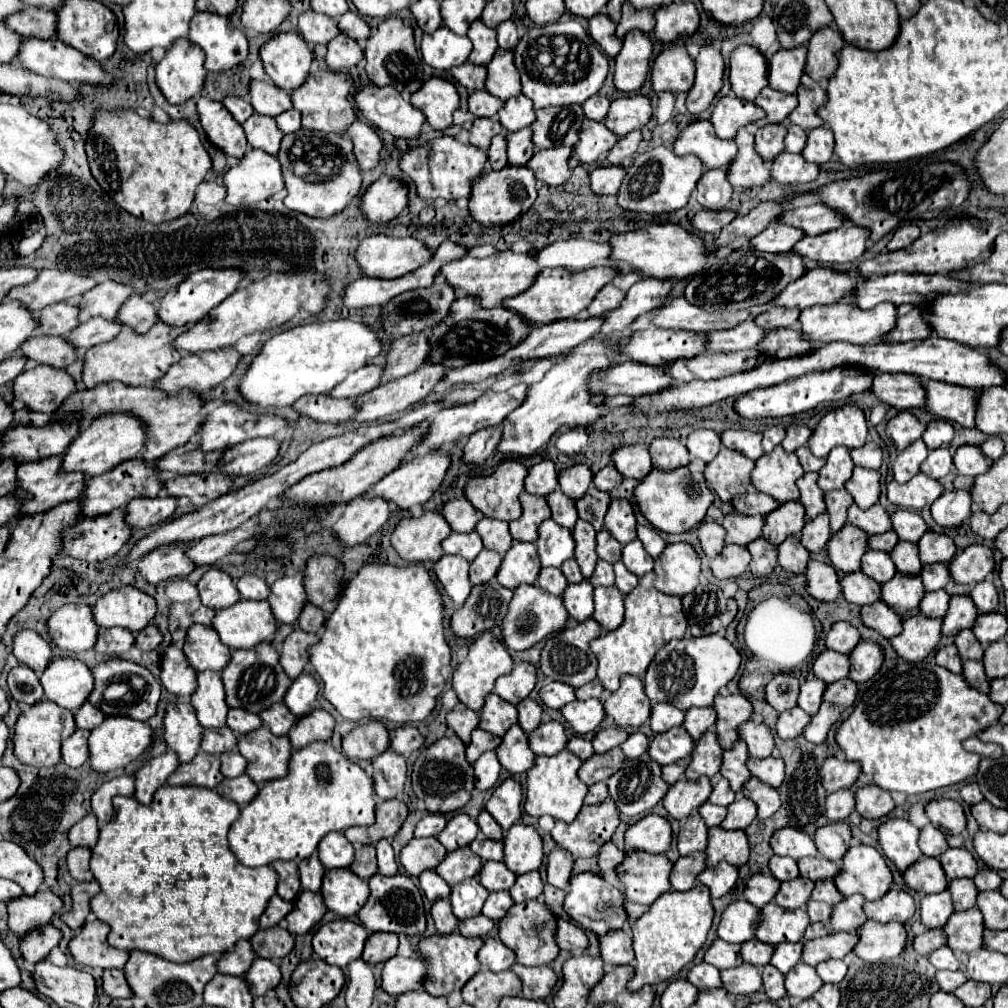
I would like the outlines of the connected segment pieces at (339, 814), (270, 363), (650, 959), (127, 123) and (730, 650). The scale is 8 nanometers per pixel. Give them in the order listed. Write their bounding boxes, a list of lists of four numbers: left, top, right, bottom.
[[229,742,375,868],[237,318,381,410],[629,884,715,992],[87,112,211,224],[643,634,741,710]]

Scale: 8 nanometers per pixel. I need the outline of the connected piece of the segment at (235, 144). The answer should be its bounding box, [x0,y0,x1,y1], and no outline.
[197,96,247,158]

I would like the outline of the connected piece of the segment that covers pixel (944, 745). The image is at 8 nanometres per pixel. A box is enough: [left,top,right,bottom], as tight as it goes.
[835,660,1003,794]

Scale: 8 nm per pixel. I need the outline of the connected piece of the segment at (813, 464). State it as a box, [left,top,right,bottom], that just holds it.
[795,446,825,472]

